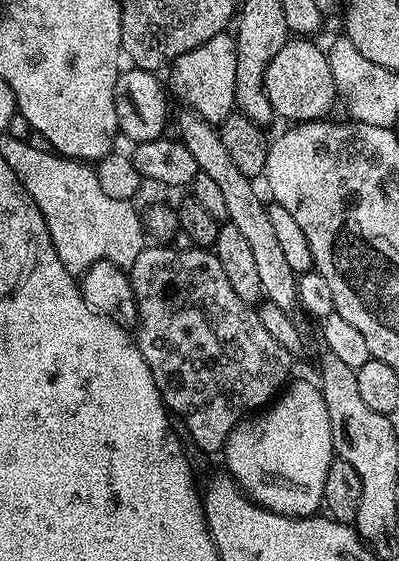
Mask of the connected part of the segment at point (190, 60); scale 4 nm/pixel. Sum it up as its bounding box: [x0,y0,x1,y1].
[172,33,237,125]

